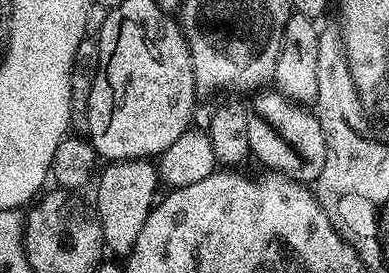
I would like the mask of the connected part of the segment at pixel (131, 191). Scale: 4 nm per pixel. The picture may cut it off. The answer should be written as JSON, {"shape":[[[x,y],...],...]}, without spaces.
{"shape":[[[137,158],[136,160],[128,160],[127,162],[111,162],[101,167],[100,173],[97,175],[96,178],[96,186],[97,182],[98,182],[98,211],[96,211],[96,217],[98,219],[98,223],[100,224],[100,228],[102,229],[102,241],[104,243],[105,249],[109,251],[109,253],[111,250],[111,252],[114,253],[111,255],[114,256],[129,256],[129,254],[132,252],[132,248],[136,244],[136,236],[140,236],[140,228],[144,228],[144,220],[148,220],[150,211],[156,202],[156,197],[154,198],[154,188],[155,187],[158,188],[160,184],[160,179],[158,177],[158,167],[157,165],[155,165],[153,161],[144,158]]]}

